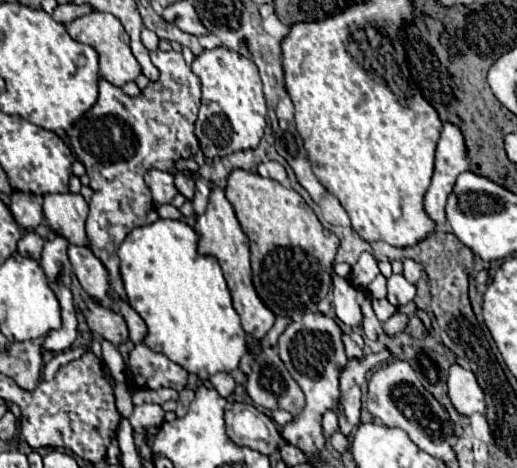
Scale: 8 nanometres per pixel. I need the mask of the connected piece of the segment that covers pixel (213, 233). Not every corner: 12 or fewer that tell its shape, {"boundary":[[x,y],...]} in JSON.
{"boundary":[[220,187],[196,219],[198,251],[216,257],[246,333],[274,313],[252,285],[250,243]]}

